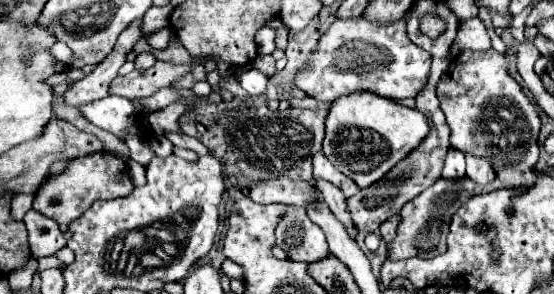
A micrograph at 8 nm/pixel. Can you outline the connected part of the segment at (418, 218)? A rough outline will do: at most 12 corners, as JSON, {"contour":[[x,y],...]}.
{"contour":[[470,178],[436,180],[404,204],[390,260],[446,252],[454,212]]}

